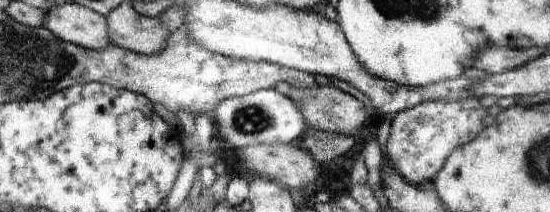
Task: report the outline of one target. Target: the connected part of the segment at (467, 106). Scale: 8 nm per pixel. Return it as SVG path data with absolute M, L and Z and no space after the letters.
M470 97L460 101L426 101L398 113L393 118L386 144L389 165L412 185L424 179L432 181L452 151L478 137L484 129L482 117L489 112L491 110L480 105L479 99Z

